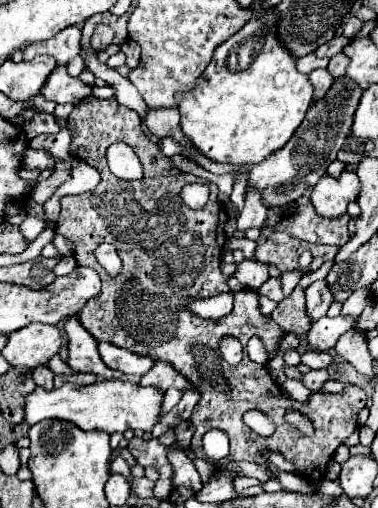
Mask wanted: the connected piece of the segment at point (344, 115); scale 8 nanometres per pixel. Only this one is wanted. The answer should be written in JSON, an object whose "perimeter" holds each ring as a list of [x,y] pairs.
{"perimeter":[[[346,74],[334,78],[334,84],[326,92],[326,96],[310,106],[306,120],[298,126],[294,138],[290,138],[290,142],[286,142],[282,150],[276,150],[264,162],[252,166],[248,186],[254,186],[258,190],[270,186],[270,206],[276,208],[286,206],[306,194],[306,190],[312,188],[314,182],[318,182],[318,178],[326,174],[326,168],[330,162],[336,160],[338,150],[342,150],[344,140],[352,128],[354,110],[358,108],[360,98],[362,88],[358,88],[356,82],[350,82]]]}

